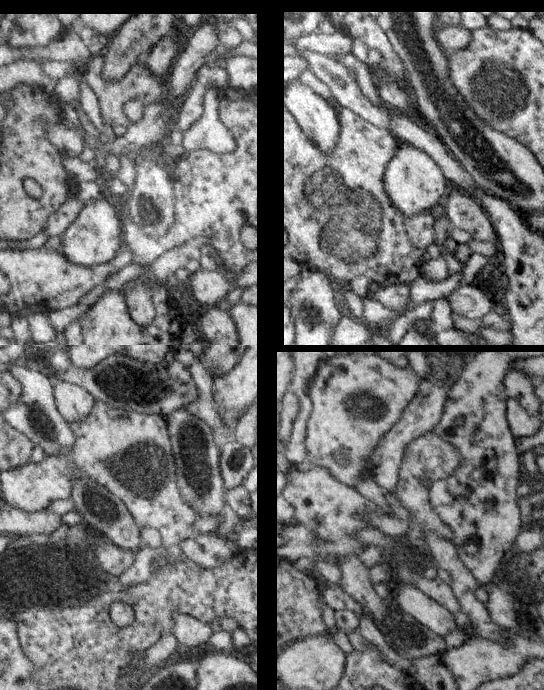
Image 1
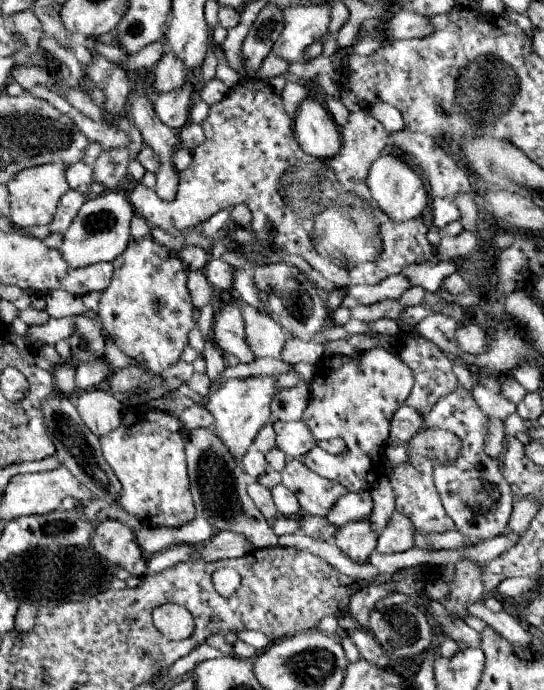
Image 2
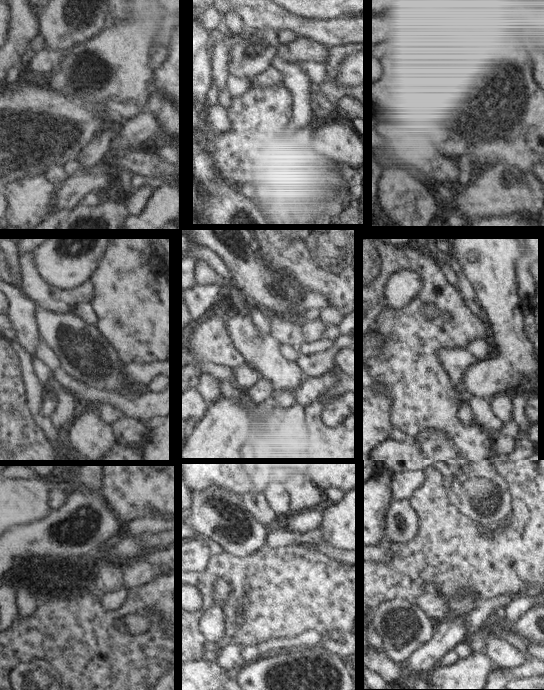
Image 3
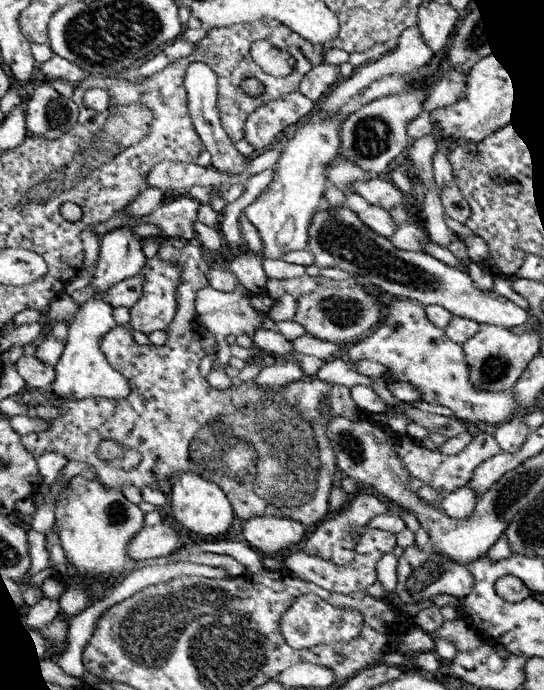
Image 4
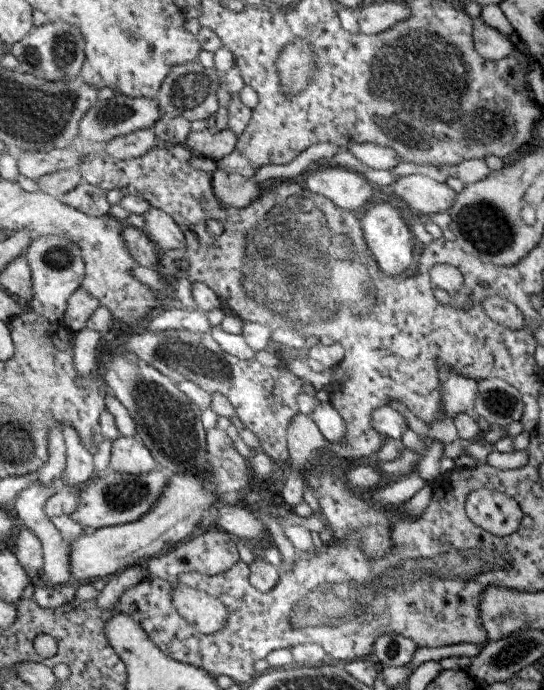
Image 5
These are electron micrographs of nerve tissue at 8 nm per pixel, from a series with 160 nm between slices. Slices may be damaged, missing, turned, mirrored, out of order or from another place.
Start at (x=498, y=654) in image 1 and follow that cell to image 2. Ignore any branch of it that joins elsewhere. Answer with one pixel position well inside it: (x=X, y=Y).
(x=455, y=678)

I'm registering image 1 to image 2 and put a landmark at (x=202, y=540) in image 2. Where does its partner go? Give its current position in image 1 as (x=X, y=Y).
(x=186, y=540)

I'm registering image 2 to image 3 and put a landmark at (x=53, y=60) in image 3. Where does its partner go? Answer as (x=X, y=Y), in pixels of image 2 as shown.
(x=56, y=61)

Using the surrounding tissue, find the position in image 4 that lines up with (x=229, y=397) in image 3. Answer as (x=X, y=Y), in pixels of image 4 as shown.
(x=285, y=283)

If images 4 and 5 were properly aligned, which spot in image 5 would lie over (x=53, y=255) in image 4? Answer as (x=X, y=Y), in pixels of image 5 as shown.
(x=446, y=505)

